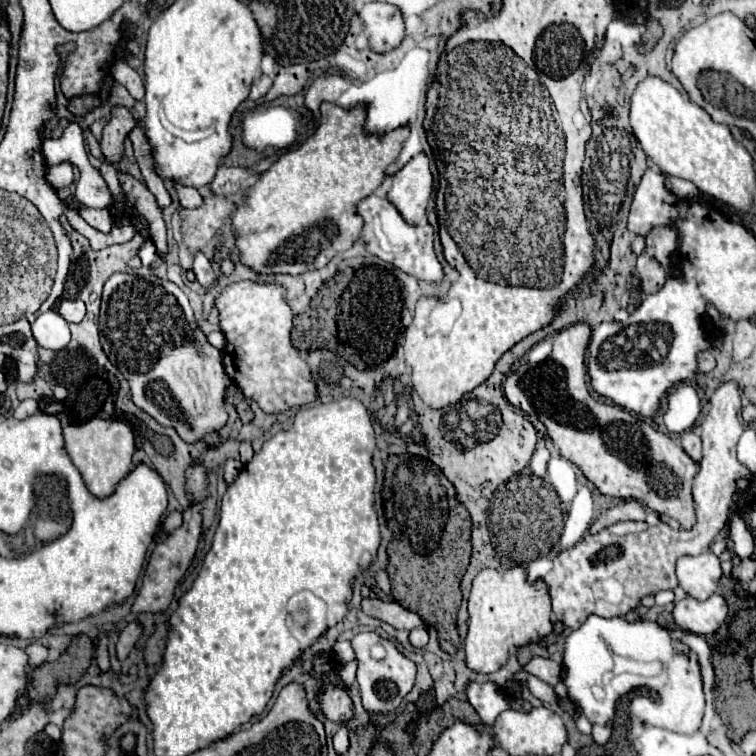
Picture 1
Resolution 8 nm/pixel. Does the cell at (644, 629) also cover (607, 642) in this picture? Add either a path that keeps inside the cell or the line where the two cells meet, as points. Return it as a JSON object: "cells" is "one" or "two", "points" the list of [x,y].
{"cells":"one","points":[[625,636]]}

